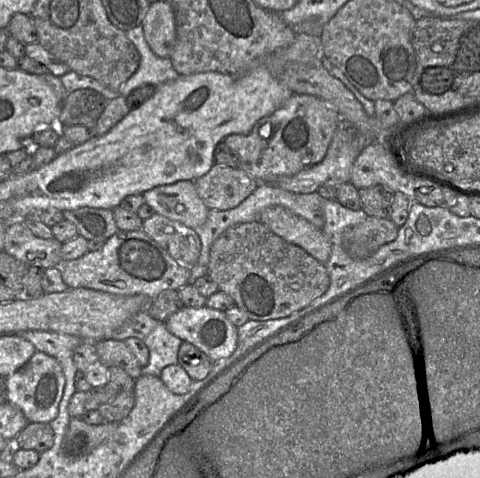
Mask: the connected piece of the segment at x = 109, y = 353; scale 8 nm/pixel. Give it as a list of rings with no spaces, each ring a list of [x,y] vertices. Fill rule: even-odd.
[[[106,339],[95,343],[99,361],[105,366],[117,366],[122,368],[133,379],[141,375],[142,366],[123,340]]]

